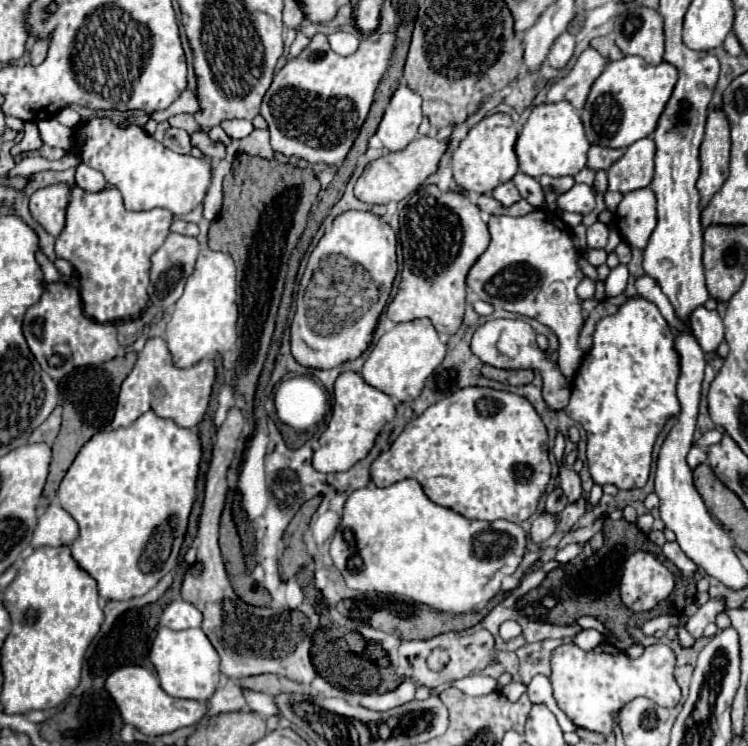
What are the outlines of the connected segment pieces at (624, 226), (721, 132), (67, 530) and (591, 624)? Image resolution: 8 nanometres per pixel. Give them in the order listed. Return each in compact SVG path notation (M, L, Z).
M650 188L624 194L616 208L616 222L622 240L632 248L646 248L656 226L656 196Z
M722 110L708 114L706 136L700 146L702 172L698 178L698 190L702 194L702 206L708 204L720 186L726 182L730 164L730 124Z
M52 502L38 518L38 526L32 538L32 548L40 546L70 546L78 536L76 520L58 504Z
M582 616L582 618L578 620L578 624L580 624L582 628L594 628L594 630L598 630L598 632L604 634L604 636L610 636L610 634L612 634L602 622L598 622L598 620L592 618L592 616Z

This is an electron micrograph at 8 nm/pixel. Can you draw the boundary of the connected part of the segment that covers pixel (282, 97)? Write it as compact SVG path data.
M388 32L378 42L360 42L352 56L338 56L330 50L328 38L316 34L310 46L274 76L264 96L260 114L268 122L272 148L284 156L304 158L310 164L340 166L366 120L374 90L388 68L394 42L396 34Z

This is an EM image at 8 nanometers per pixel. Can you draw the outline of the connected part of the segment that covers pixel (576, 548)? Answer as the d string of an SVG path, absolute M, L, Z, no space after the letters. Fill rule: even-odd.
M570 544L570 546L562 548L562 550L558 550L556 556L554 556L554 560L560 562L560 564L566 564L566 562L574 560L580 552L582 552L582 544Z

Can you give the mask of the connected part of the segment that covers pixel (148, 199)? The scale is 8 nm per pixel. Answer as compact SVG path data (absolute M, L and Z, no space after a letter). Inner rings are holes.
M94 118L82 126L78 146L82 162L94 170L100 170L106 182L122 192L124 206L128 210L166 208L176 216L188 214L202 204L212 182L212 160L208 156L194 158L190 154L172 152L140 126L118 128L108 118Z

